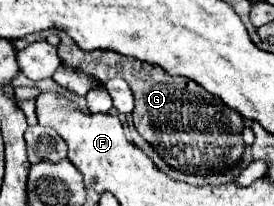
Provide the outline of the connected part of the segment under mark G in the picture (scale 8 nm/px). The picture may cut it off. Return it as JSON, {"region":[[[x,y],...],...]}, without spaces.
{"region":[[[64,32],[56,34],[60,38],[60,60],[72,68],[84,70],[88,76],[100,80],[100,84],[106,84],[110,78],[124,78],[134,94],[134,110],[132,110],[132,120],[134,128],[138,134],[160,154],[160,158],[174,170],[186,172],[186,174],[222,174],[234,168],[242,160],[244,152],[244,140],[242,140],[242,130],[244,130],[244,120],[238,116],[238,112],[232,112],[218,96],[208,94],[200,84],[194,80],[182,78],[182,76],[168,76],[162,68],[156,68],[152,64],[144,64],[142,60],[128,58],[116,52],[100,50],[100,52],[84,52],[76,46],[76,42],[70,36],[64,36]]]}

